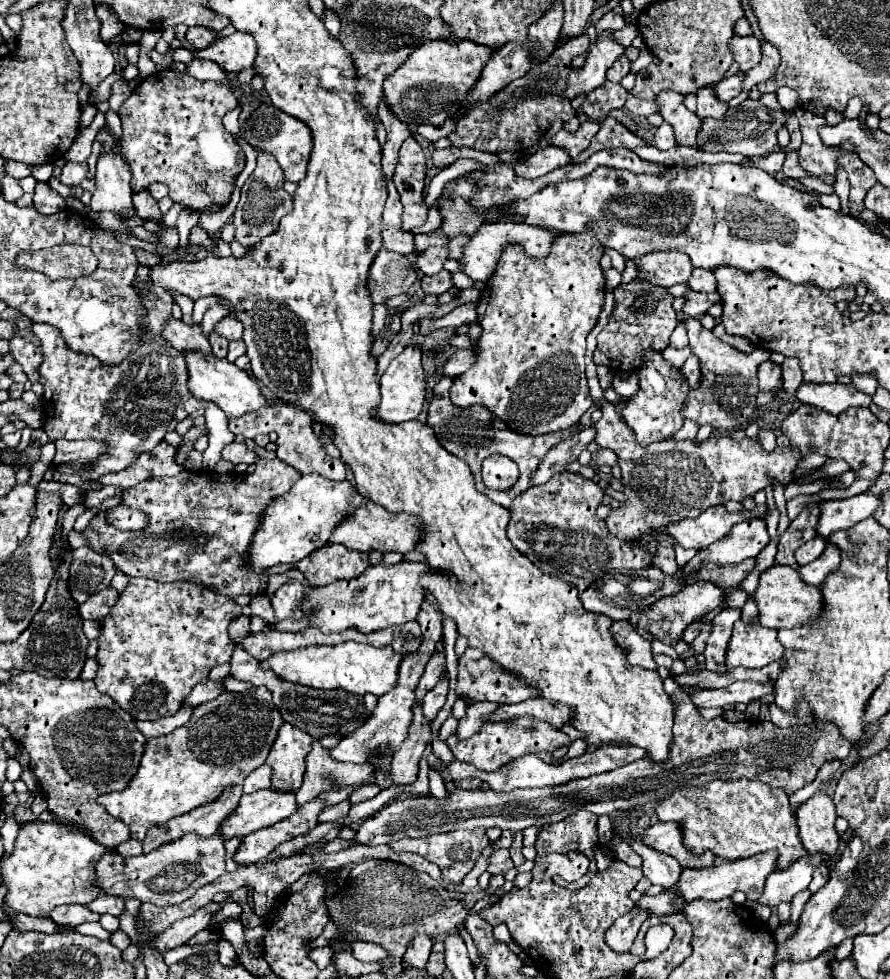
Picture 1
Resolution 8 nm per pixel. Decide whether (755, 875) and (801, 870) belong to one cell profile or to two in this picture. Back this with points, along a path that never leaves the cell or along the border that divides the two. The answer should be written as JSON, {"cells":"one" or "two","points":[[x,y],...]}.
{"cells":"two","points":[[761,907],[759,903],[759,898],[763,895],[763,890],[765,889],[765,882],[767,876],[770,876],[773,872],[776,872],[776,869]]}

